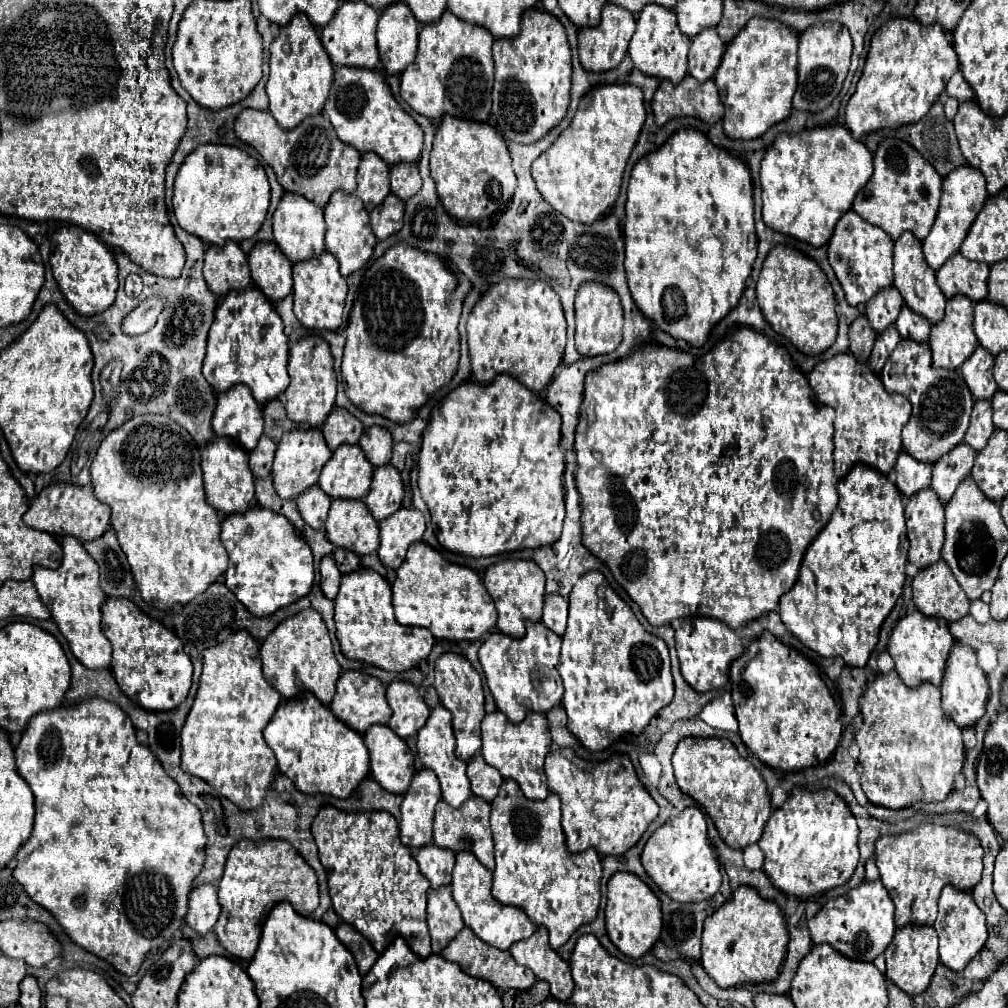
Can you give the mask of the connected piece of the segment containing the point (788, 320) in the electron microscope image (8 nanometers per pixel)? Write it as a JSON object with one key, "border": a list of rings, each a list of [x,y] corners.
{"border":[[[777,244],[763,262],[757,280],[757,302],[771,328],[789,338],[803,354],[821,354],[837,338],[837,300],[821,266],[787,244]]]}

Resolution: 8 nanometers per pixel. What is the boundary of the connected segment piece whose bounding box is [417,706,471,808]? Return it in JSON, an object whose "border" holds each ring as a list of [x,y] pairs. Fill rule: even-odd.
{"border":[[[435,706],[431,710],[431,716],[425,722],[425,726],[417,732],[417,750],[419,750],[419,758],[421,758],[423,766],[431,768],[437,774],[437,778],[441,782],[443,800],[449,806],[459,808],[471,796],[471,786],[465,776],[465,762],[461,762],[455,756],[455,736],[453,736],[453,728],[451,728],[451,714],[443,706]]]}

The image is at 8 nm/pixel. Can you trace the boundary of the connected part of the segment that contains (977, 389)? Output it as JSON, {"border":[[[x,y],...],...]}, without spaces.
{"border":[[[977,346],[975,352],[963,362],[961,376],[965,378],[971,394],[977,400],[991,400],[991,396],[997,392],[997,382],[993,380],[993,356]]]}

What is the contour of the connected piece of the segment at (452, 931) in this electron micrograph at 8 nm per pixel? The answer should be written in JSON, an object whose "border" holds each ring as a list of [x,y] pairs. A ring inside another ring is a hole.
{"border":[[[439,886],[429,890],[427,924],[431,932],[433,954],[441,954],[443,948],[463,930],[463,918],[459,906],[451,896],[451,886]]]}

